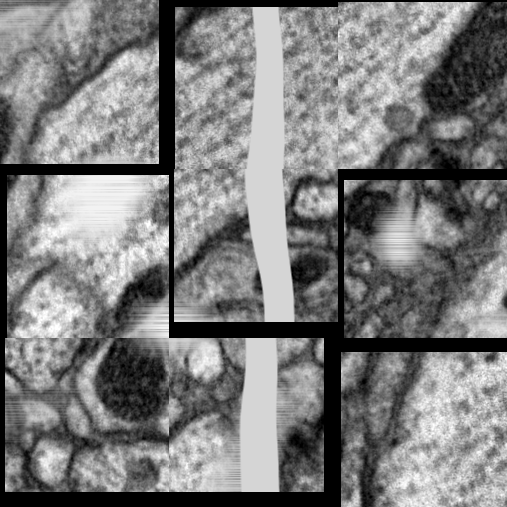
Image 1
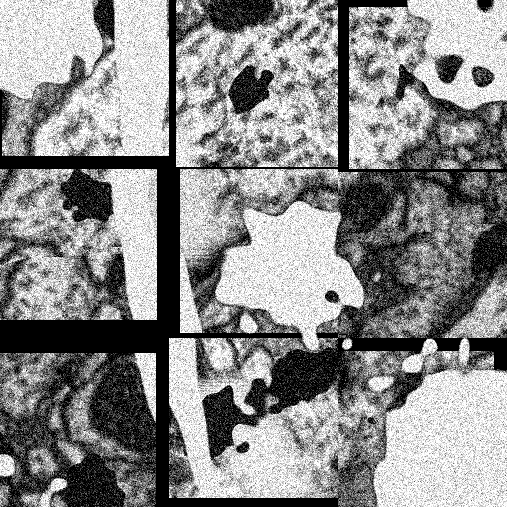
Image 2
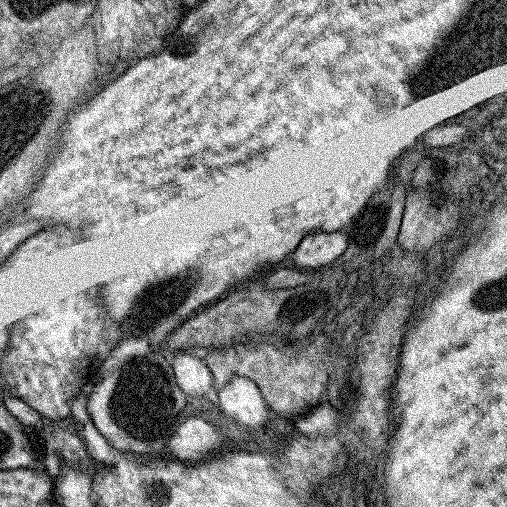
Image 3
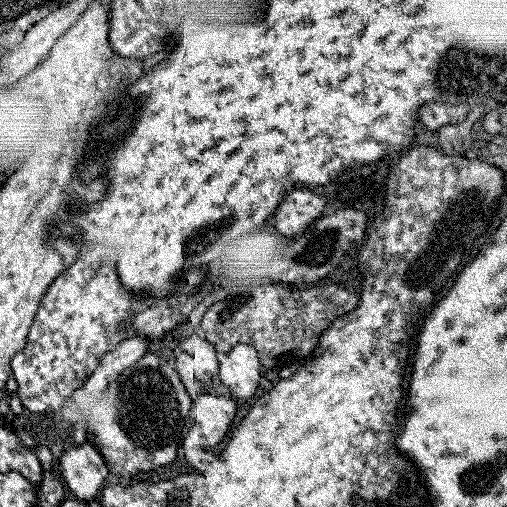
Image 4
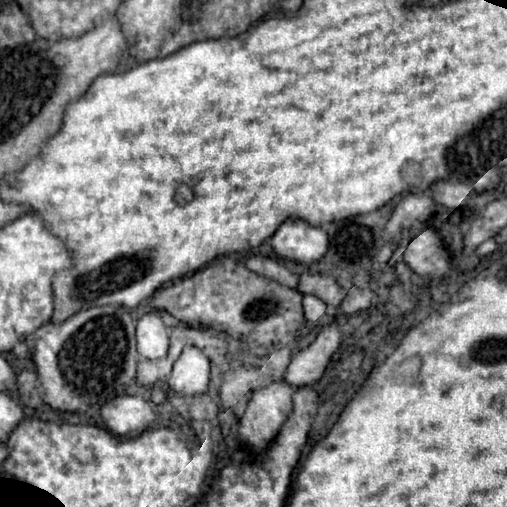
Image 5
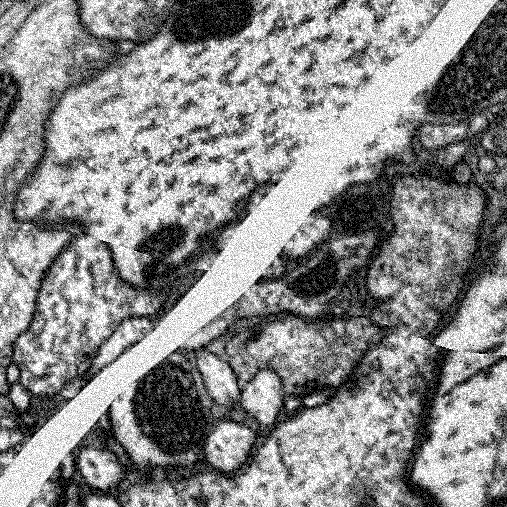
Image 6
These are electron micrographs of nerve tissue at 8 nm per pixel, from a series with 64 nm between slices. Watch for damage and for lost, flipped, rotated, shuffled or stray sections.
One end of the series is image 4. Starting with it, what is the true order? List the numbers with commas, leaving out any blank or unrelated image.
4, 6, 2, 3, 1, 5

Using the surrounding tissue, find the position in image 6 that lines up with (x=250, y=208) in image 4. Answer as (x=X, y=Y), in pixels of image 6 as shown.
(x=222, y=202)

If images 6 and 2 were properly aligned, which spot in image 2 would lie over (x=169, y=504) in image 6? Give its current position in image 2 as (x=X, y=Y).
(x=143, y=501)

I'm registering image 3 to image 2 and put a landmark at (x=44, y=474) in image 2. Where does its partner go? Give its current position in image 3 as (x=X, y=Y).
(x=79, y=465)

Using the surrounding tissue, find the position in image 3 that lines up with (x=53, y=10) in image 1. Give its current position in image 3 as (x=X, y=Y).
(x=88, y=12)

